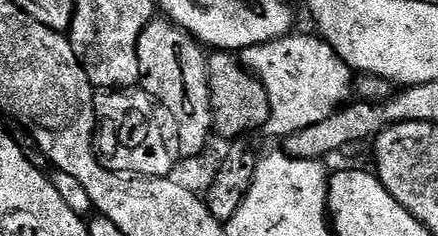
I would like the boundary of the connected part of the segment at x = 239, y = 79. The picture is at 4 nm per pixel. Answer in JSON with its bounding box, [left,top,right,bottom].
[209,51,269,142]

